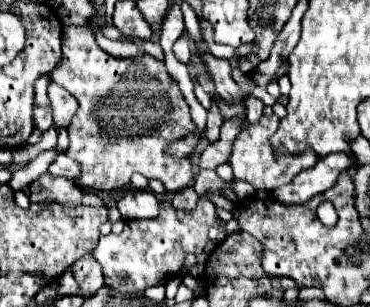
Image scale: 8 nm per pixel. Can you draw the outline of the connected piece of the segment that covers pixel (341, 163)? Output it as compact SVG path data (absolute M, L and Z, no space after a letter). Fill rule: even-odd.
M344 152L328 154L320 158L312 168L302 170L290 184L276 188L272 194L278 202L288 206L298 206L312 196L332 188L336 184L336 178L342 170L346 170L352 164L352 160Z

